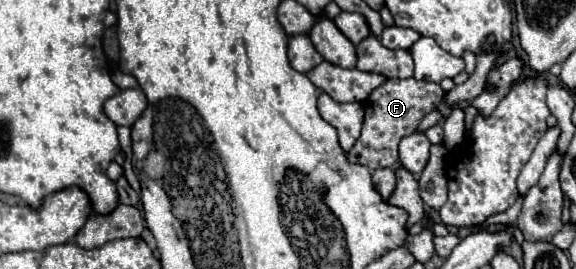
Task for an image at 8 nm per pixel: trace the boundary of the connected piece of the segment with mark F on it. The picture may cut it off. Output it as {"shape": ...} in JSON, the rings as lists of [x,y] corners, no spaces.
{"shape":[[[390,78],[382,86],[378,86],[368,100],[362,102],[364,106],[364,126],[362,134],[356,140],[354,148],[348,152],[348,160],[352,164],[368,166],[370,170],[378,168],[394,168],[398,164],[398,144],[404,136],[418,130],[422,118],[436,110],[444,98],[444,90],[440,84],[414,80],[414,78]]]}

